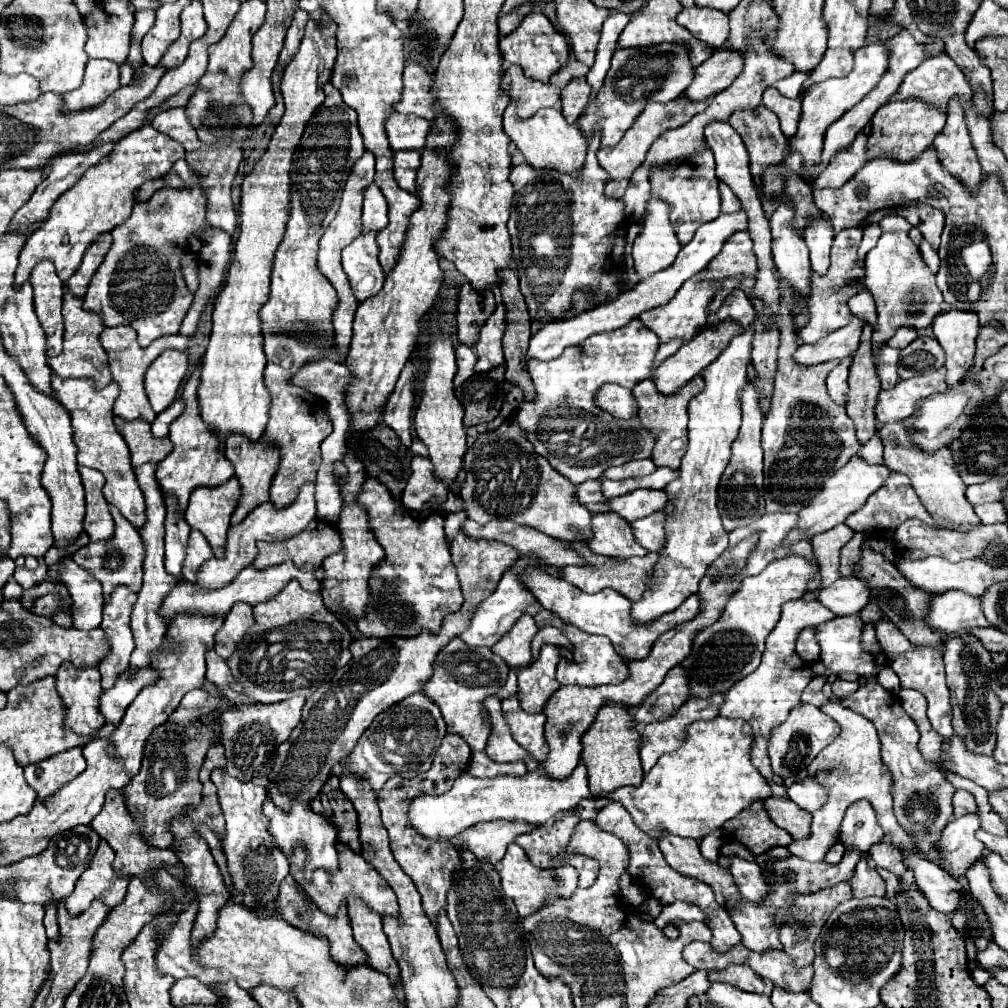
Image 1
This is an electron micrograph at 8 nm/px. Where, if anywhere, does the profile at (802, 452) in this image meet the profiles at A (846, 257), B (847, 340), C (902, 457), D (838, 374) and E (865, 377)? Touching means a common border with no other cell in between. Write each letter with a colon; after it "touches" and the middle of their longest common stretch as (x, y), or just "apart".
A: touches (797, 338)
B: touches (813, 364)
C: apart
D: touches (826, 387)
E: touches (853, 425)

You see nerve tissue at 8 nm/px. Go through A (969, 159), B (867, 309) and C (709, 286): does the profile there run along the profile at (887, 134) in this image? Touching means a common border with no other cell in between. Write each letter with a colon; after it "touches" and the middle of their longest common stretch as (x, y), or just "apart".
A: touches (941, 130)
B: apart
C: apart

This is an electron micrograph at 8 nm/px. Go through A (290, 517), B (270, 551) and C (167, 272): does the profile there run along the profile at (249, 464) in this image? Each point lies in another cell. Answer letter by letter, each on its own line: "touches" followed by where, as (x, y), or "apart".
A: touches (249, 513)
B: apart
C: apart

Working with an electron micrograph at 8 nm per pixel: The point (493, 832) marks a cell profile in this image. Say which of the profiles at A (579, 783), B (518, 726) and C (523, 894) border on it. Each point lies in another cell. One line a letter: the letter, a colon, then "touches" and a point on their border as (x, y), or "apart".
A: touches (494, 819)
B: apart
C: touches (504, 853)

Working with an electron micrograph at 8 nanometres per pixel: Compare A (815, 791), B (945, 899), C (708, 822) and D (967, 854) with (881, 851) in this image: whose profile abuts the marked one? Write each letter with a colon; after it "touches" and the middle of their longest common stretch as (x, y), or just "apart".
A: apart
B: touches (902, 860)
C: apart
D: apart

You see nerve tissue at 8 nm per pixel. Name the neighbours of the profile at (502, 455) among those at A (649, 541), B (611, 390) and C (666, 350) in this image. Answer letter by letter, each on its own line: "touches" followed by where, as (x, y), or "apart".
A: apart
B: apart
C: apart

